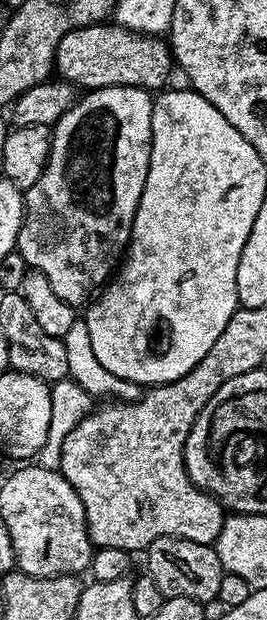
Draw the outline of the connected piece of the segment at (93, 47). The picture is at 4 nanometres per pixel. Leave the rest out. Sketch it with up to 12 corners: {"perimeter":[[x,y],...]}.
{"perimeter":[[116,23],[70,28],[55,73],[85,91],[161,91],[174,65],[160,36]]}

